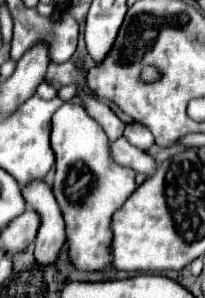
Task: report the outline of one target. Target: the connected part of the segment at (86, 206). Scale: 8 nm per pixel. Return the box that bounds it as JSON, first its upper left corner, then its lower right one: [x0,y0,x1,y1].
[51,102,137,272]

